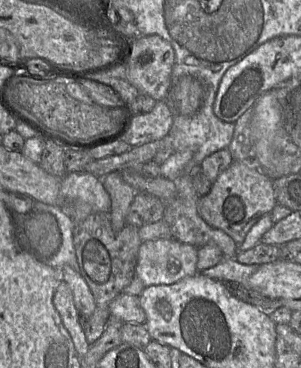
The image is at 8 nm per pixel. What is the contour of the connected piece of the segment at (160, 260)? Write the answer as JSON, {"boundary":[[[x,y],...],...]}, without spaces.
{"boundary":[[[174,238],[142,242],[135,275],[145,287],[171,285],[197,272],[198,248]]]}

